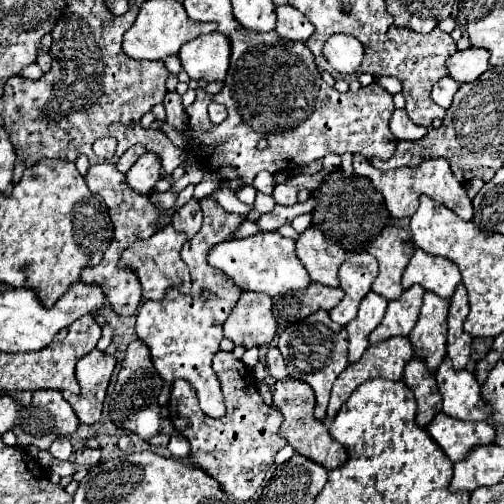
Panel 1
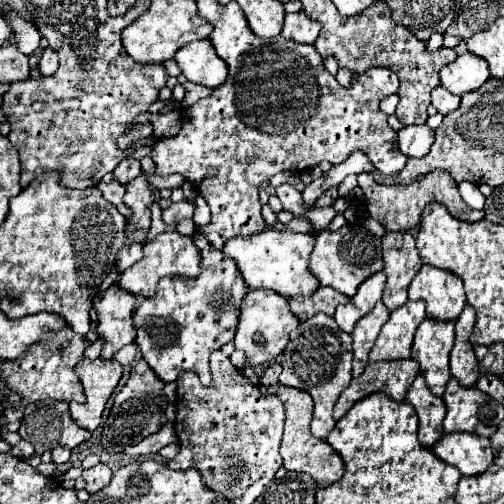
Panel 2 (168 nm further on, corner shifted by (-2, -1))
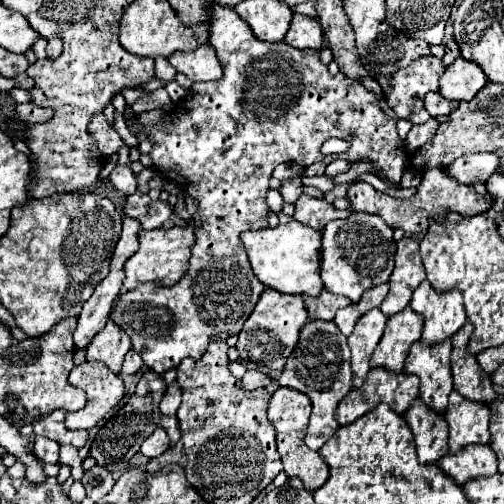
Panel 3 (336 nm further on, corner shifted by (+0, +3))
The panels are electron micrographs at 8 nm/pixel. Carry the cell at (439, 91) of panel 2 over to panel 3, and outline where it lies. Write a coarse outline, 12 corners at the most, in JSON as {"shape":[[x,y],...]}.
{"shape":[[438,92],[424,98],[432,118],[448,116],[458,108],[456,100],[446,100]]}

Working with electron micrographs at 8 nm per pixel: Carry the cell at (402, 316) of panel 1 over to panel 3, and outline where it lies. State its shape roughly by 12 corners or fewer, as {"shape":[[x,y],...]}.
{"shape":[[410,306],[390,316],[370,368],[402,372],[424,318]]}

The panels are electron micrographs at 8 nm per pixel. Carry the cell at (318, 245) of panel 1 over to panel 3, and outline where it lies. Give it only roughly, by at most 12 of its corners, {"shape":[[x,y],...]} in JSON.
{"shape":[[372,214],[328,222],[322,280],[358,302],[394,270],[394,230]]}

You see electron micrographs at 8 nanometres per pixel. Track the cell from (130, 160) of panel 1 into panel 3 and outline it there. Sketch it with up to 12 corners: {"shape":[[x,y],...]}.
{"shape":[[128,164],[112,170],[108,180],[122,194],[136,190],[136,176]]}

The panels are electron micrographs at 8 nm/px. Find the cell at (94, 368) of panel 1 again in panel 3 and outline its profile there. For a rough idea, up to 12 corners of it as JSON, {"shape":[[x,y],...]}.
{"shape":[[100,362],[76,366],[68,382],[86,406],[70,430],[94,428],[124,398],[124,382]]}

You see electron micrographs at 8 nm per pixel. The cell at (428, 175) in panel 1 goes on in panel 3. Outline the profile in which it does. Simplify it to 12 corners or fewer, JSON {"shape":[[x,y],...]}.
{"shape":[[442,170],[424,172],[408,200],[366,182],[348,188],[354,212],[376,214],[408,236],[448,212],[476,216],[490,208],[472,186]]}

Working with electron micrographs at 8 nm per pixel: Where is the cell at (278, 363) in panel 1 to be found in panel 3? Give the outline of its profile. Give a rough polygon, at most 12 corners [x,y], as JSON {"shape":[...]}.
{"shape":[[248,370],[240,378],[242,390],[266,388],[272,378]]}

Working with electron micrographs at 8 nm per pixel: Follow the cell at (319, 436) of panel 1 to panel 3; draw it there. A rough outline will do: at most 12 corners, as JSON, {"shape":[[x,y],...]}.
{"shape":[[292,388],[270,398],[268,418],[284,472],[314,492],[328,464],[304,444],[312,402]]}

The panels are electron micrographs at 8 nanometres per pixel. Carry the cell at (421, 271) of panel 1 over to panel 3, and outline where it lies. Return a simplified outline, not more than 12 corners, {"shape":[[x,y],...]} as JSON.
{"shape":[[428,280],[410,308],[424,316],[422,344],[440,344],[466,324],[462,294]]}

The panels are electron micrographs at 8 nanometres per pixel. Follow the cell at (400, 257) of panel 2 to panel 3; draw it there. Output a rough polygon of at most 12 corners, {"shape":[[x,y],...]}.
{"shape":[[402,238],[390,276],[380,304],[394,316],[410,304],[424,280],[418,242]]}

